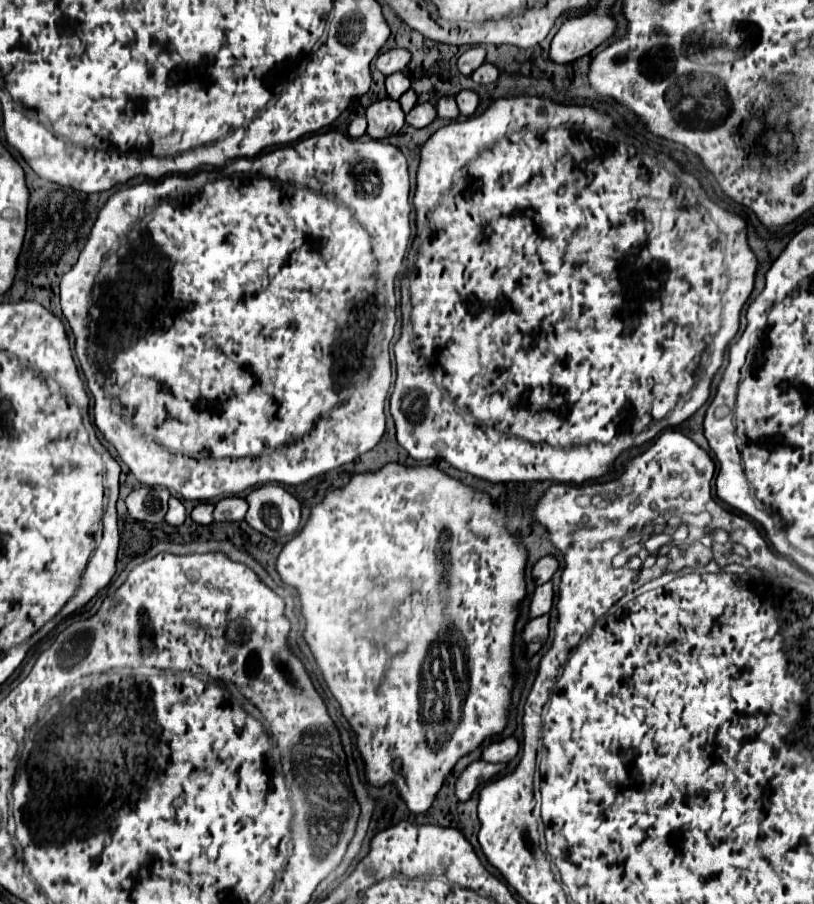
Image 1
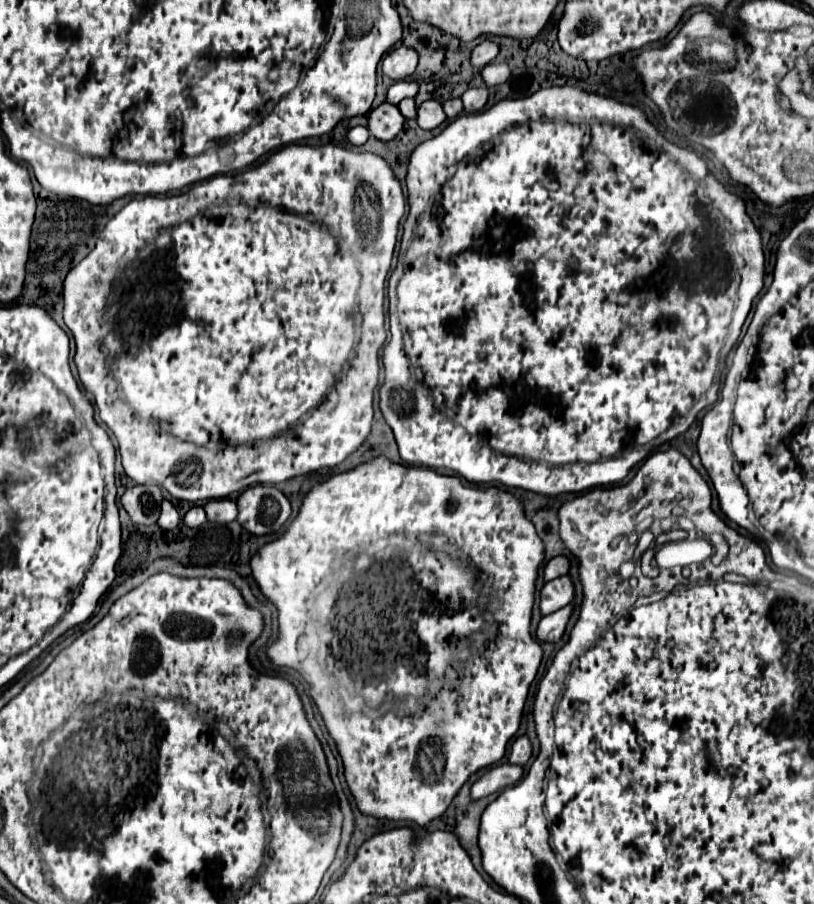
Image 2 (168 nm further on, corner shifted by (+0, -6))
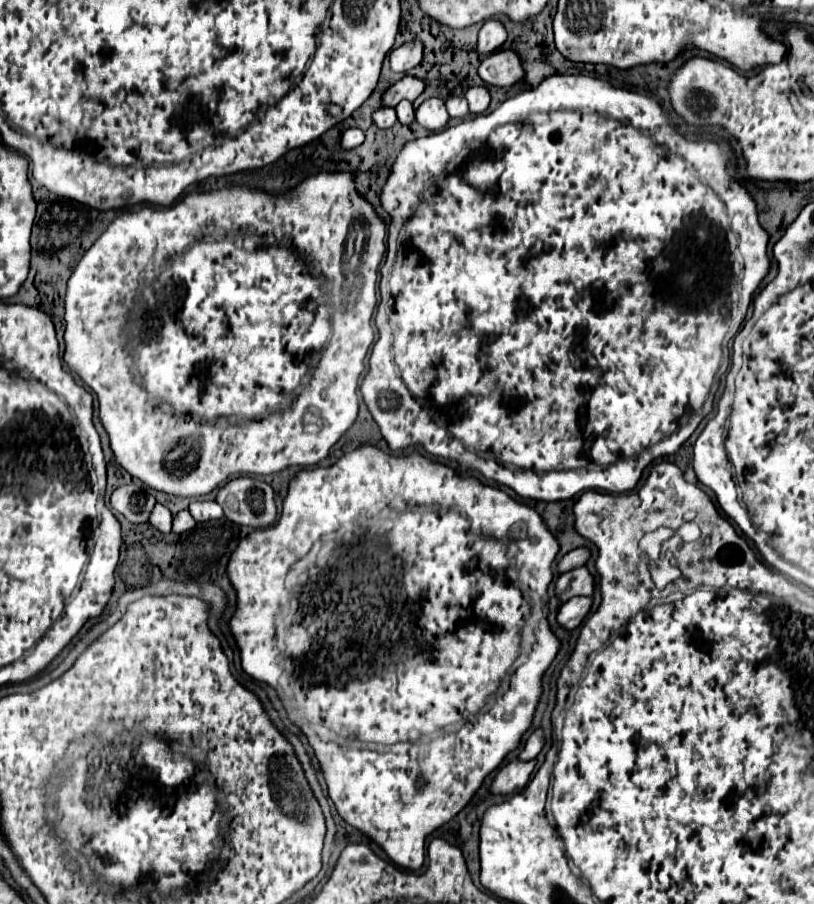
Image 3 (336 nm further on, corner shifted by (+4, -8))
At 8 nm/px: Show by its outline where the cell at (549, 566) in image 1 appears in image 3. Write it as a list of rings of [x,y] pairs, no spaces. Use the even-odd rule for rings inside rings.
[[[583,547],[581,549],[573,549],[573,551],[569,551],[567,555],[561,557],[561,561],[557,563],[557,569],[559,569],[559,573],[565,573],[565,571],[571,571],[575,567],[581,567],[581,565],[585,565],[587,557],[589,557],[587,549],[583,549]]]

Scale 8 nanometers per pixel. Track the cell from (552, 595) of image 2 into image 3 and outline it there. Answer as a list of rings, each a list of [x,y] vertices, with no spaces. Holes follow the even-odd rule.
[[[585,567],[563,573],[555,583],[555,593],[561,603],[577,595],[593,595],[593,577]]]

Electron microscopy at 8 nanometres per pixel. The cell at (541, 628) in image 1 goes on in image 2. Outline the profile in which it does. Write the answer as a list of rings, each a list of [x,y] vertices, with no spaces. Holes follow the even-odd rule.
[[[567,605],[567,607],[561,607],[559,611],[555,611],[551,615],[545,615],[539,623],[539,629],[537,629],[539,641],[557,643],[565,633],[565,627],[569,623],[571,613],[573,613],[573,605]]]

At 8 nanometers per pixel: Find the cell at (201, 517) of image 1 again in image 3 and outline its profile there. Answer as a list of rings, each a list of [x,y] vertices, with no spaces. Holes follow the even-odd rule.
[[[181,511],[175,515],[173,519],[173,533],[183,533],[183,531],[189,531],[195,527],[195,519],[191,517],[189,511]]]

